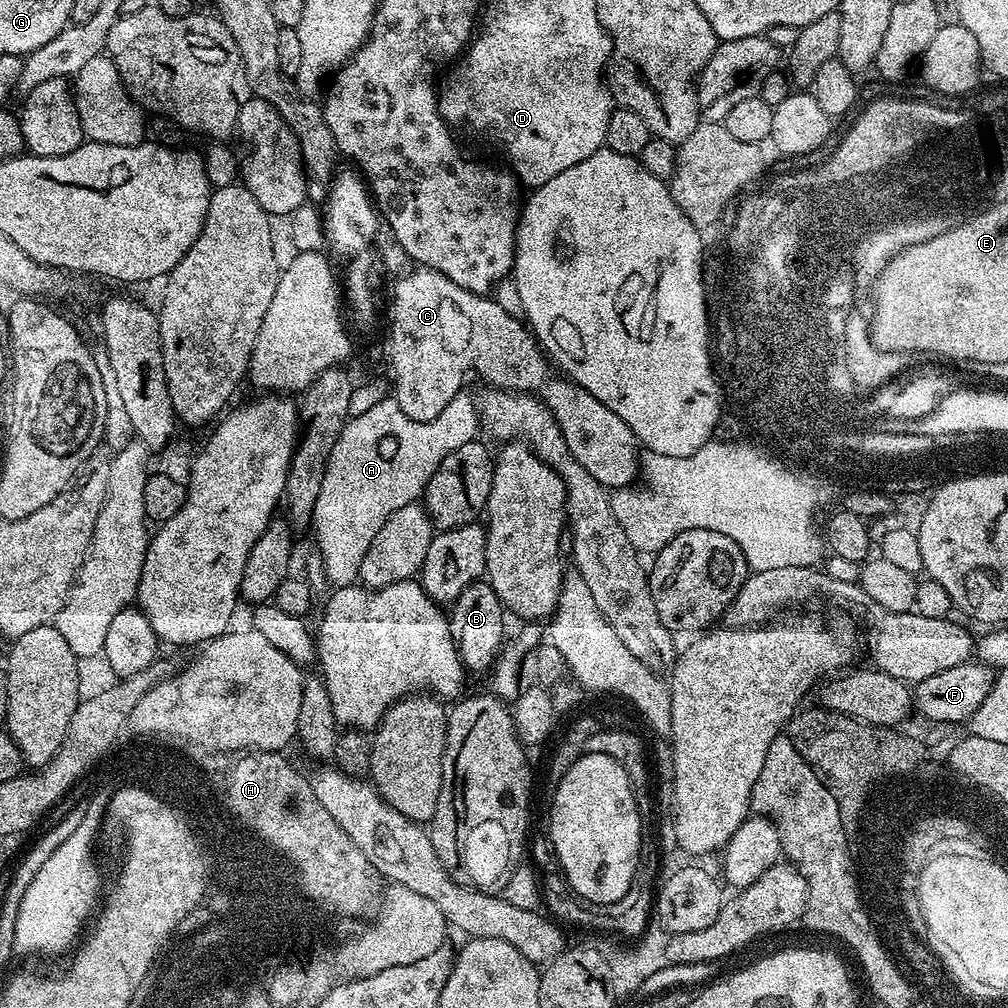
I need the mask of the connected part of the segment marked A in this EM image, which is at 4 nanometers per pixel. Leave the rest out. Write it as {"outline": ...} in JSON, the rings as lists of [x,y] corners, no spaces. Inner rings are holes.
{"outline":[[[462,390],[454,398],[450,398],[450,406],[438,414],[430,422],[414,422],[402,414],[398,402],[389,398],[378,402],[366,414],[351,417],[345,424],[342,434],[338,434],[338,442],[334,442],[334,450],[328,459],[326,474],[322,478],[322,490],[318,490],[318,502],[314,506],[311,527],[316,528],[315,551],[321,558],[324,568],[324,579],[333,589],[347,588],[355,585],[360,579],[362,557],[370,550],[370,542],[374,542],[374,534],[398,510],[407,504],[415,504],[424,495],[424,488],[430,482],[434,470],[458,446],[466,446],[466,442],[477,439],[481,427],[478,404]]]}

